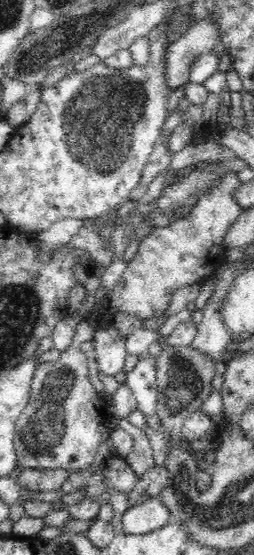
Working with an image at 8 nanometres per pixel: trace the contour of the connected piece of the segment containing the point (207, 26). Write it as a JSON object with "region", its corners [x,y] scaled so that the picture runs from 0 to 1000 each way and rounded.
{"region":[[[819,31],[819,34],[768,40],[701,72],[669,77],[650,99],[650,146],[657,146],[650,153],[657,153],[657,160],[673,166],[748,148],[744,135],[760,110],[783,99],[827,94],[862,74],[854,45]]]}

